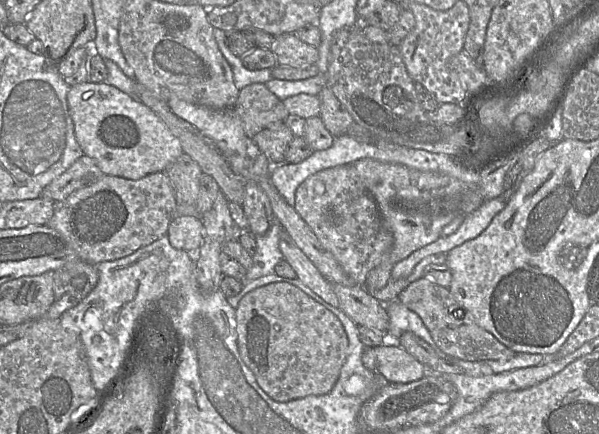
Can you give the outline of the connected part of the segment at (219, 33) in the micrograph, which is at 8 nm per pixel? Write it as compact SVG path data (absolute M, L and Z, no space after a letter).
M214 28L214 38L219 50L231 66L234 83L239 90L253 83L265 84L273 78L272 70L269 68L260 70L246 68L242 63L241 57L233 54L225 44L225 32L222 29Z

